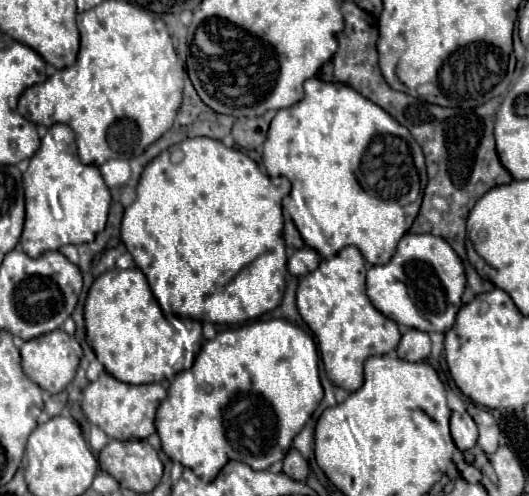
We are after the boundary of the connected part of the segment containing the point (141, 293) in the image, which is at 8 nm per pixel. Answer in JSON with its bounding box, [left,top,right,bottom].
[86,270,203,384]

